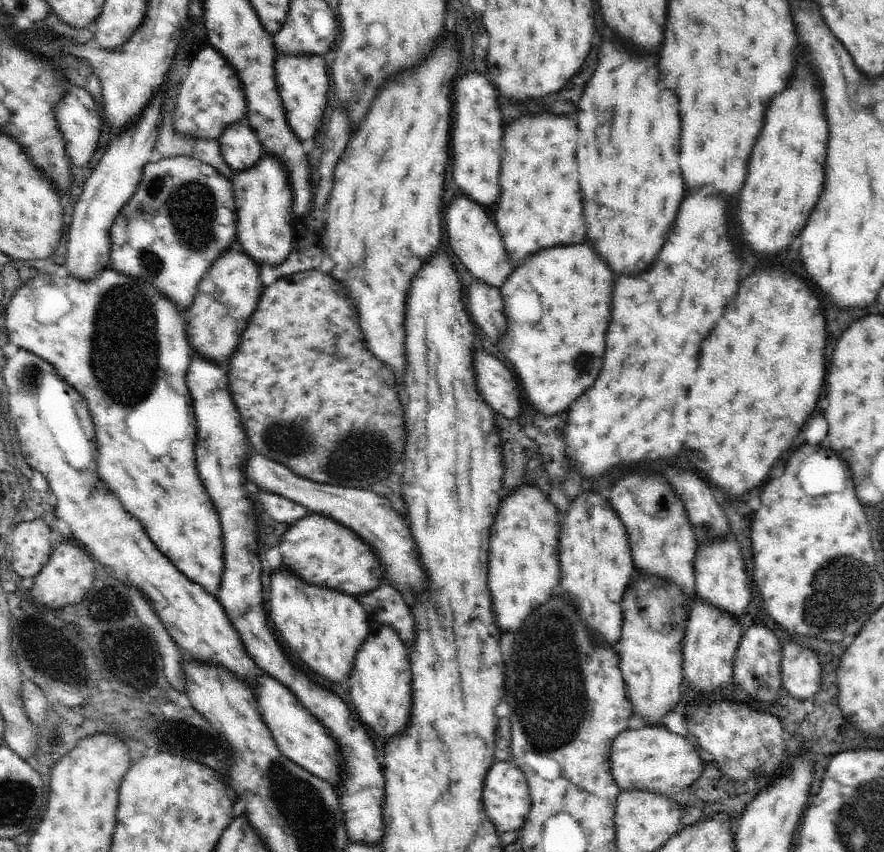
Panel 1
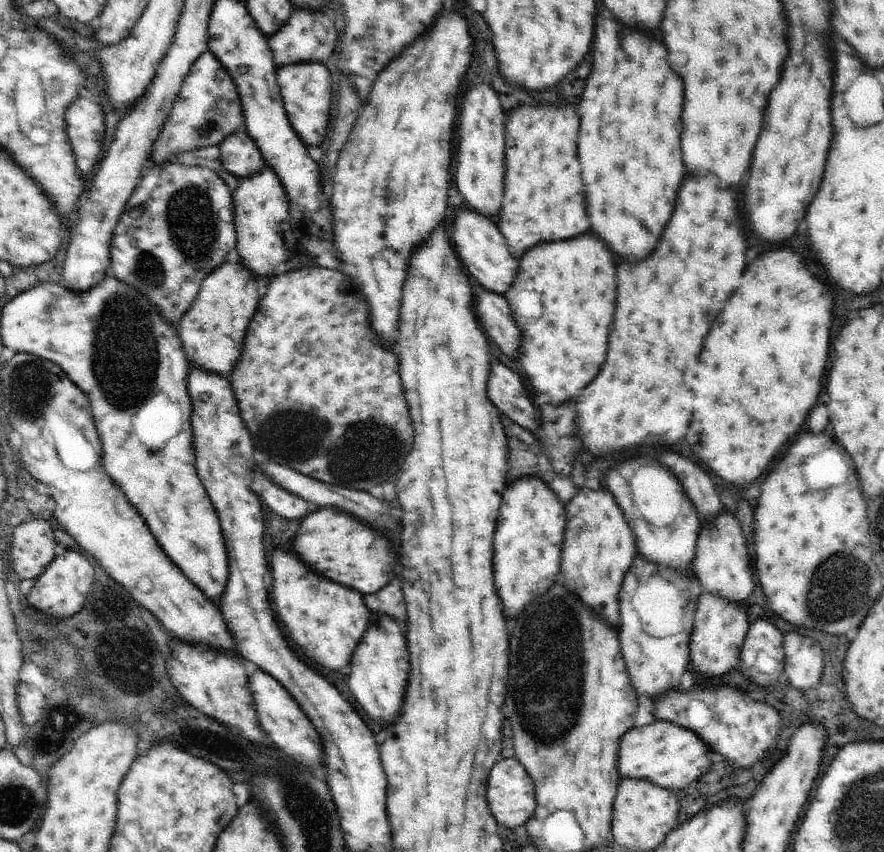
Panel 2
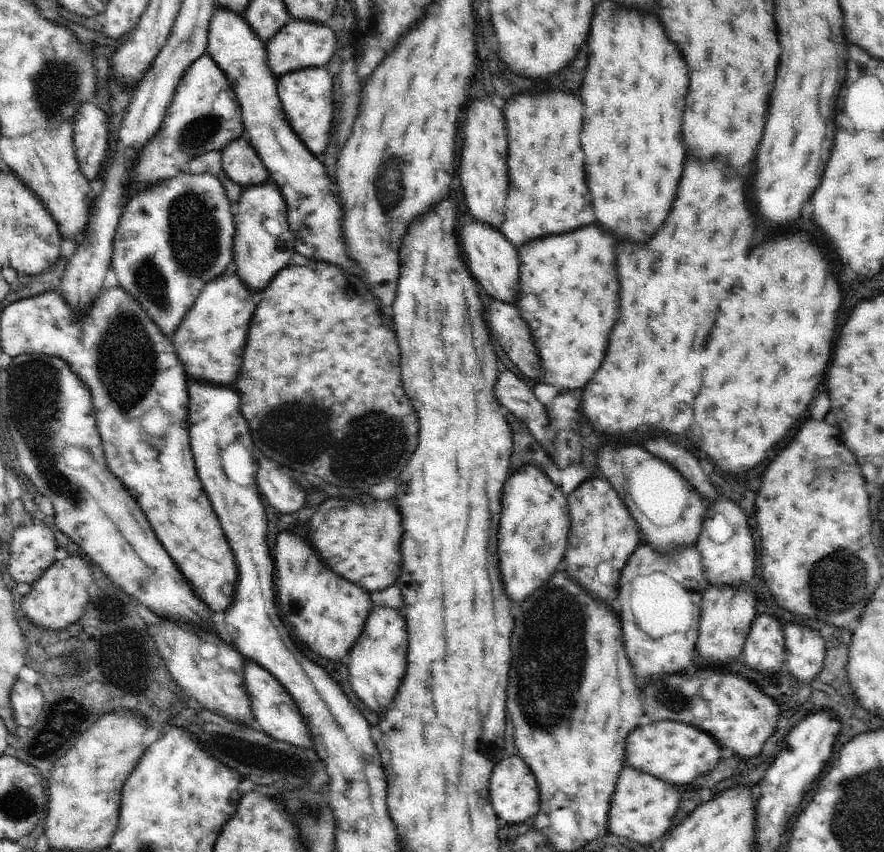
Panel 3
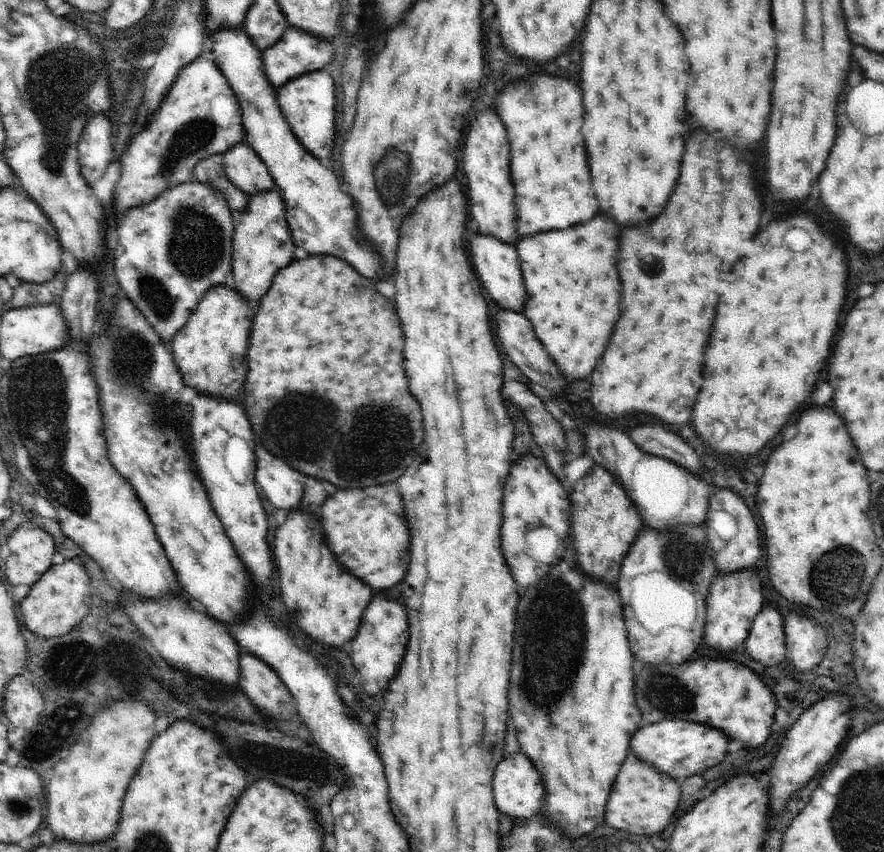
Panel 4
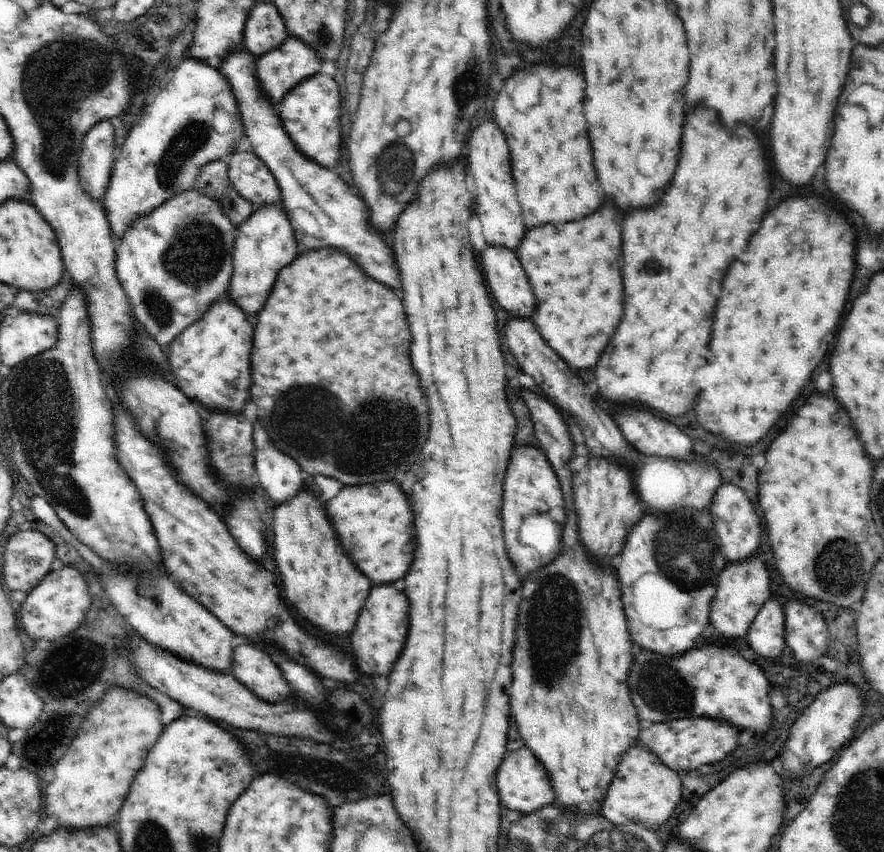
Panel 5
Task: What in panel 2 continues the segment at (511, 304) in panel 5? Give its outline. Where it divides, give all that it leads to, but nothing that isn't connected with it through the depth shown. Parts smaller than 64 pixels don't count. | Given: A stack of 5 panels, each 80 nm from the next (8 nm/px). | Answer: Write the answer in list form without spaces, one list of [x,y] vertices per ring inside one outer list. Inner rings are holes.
[[[462,210],[452,226],[452,240],[458,256],[466,264],[468,272],[490,292],[506,294],[506,290],[515,282],[518,274],[519,262],[512,256],[510,246],[506,244],[506,238],[496,228],[496,224],[476,212]]]

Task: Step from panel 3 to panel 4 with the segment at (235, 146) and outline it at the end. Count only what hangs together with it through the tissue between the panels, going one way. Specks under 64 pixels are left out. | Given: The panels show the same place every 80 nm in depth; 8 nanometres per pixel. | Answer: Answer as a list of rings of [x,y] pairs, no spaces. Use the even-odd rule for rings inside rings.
[[[244,141],[232,146],[223,158],[227,178],[248,197],[276,188],[268,168]]]

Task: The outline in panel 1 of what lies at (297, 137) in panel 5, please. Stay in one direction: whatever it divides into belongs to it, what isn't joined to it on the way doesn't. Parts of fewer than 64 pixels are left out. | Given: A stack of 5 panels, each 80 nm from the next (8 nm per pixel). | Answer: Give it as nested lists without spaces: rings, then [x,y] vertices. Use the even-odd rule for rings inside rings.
[[[277,55],[275,60],[275,77],[276,86],[278,86],[279,95],[281,96],[285,115],[288,118],[288,124],[290,128],[296,132],[296,136],[302,140],[310,140],[310,144],[313,144],[314,138],[318,136],[320,132],[320,125],[322,124],[322,118],[324,113],[324,108],[326,108],[326,92],[328,92],[328,80],[329,71],[326,68],[326,63],[324,57],[312,56],[312,55]]]

